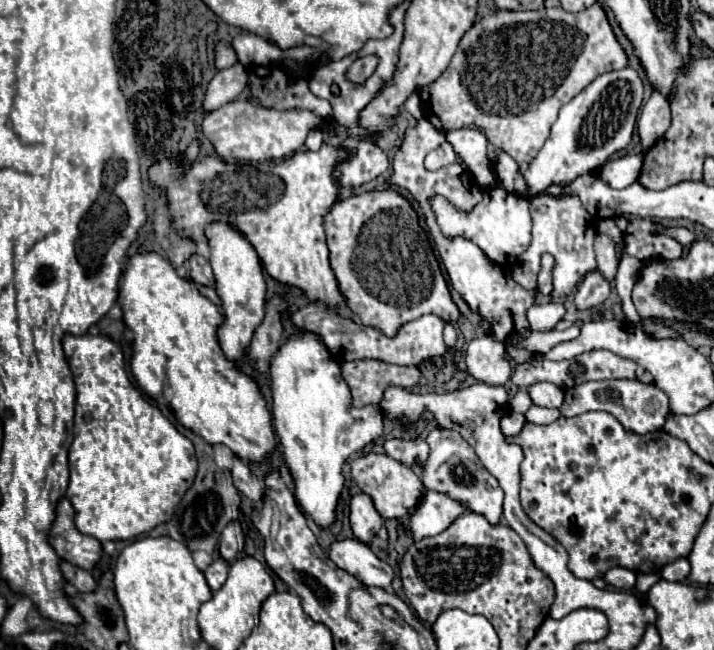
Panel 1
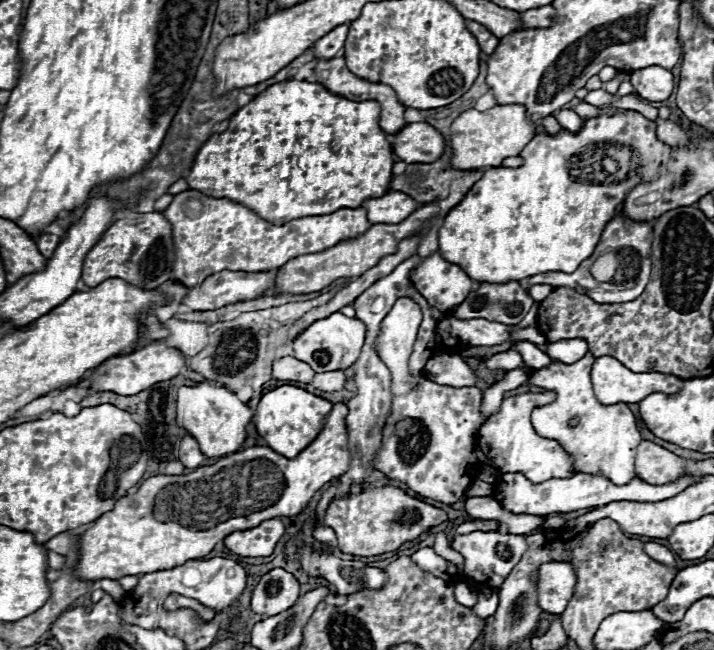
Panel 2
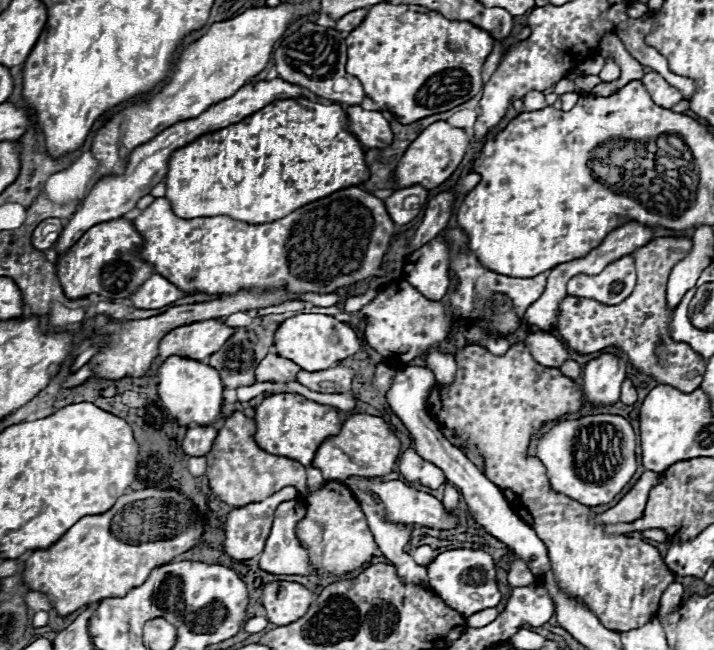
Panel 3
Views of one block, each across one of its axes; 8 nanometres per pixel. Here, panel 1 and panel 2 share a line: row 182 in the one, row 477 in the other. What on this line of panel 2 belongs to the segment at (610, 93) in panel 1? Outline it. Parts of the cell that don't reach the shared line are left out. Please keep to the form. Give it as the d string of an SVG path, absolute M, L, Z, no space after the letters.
M524 392L502 400L500 410L492 414L478 432L480 434L478 446L494 468L498 468L502 474L506 474L506 470L520 472L532 482L544 482L550 478L570 478L576 474L572 466L572 458L568 458L564 448L556 440L538 436L530 424L532 410L552 400L554 400L554 394L550 392Z

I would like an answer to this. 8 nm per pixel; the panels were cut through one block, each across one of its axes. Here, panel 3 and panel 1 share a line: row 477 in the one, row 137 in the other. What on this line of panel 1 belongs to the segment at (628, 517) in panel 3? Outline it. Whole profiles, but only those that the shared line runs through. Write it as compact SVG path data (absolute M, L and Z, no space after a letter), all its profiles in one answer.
M652 92L637 121L637 132L642 138L644 152L656 144L656 140L668 130L668 126L670 126L670 104L660 92Z

